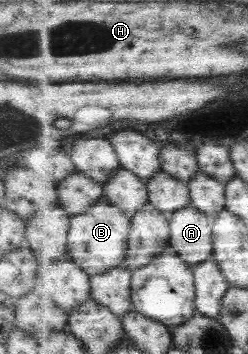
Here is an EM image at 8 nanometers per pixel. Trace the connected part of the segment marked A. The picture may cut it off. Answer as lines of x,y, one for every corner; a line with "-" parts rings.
193,203
177,211
171,221
171,246
178,250
181,258
185,259
194,269
208,261
215,253
214,217
210,217

